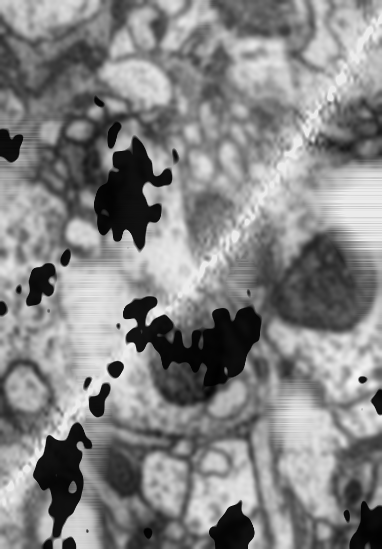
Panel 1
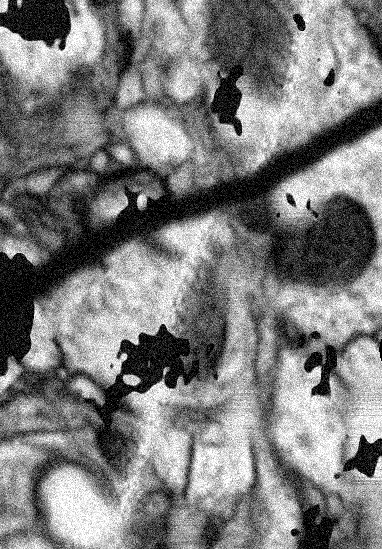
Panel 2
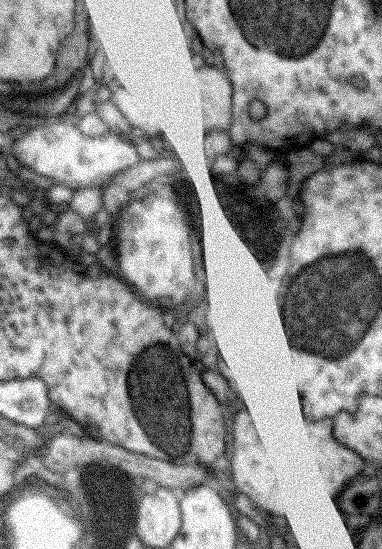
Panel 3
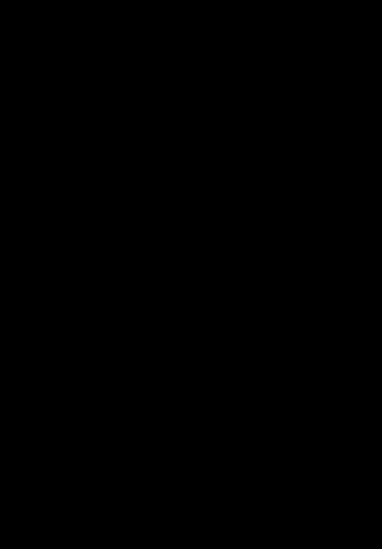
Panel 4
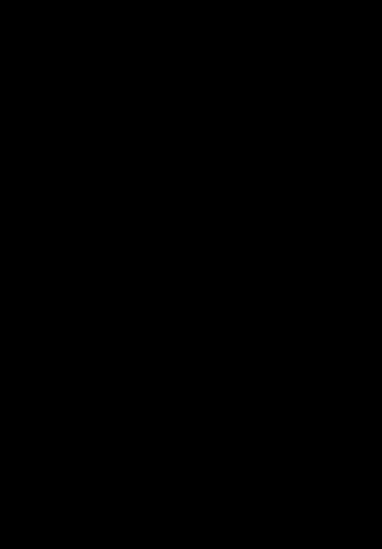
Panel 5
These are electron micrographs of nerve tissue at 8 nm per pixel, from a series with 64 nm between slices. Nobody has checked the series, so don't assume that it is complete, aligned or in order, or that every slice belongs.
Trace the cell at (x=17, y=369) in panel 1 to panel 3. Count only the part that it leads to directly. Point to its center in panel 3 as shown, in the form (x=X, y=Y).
(x=25, y=401)

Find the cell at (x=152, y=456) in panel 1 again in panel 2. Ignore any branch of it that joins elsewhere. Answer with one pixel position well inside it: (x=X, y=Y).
(x=172, y=445)

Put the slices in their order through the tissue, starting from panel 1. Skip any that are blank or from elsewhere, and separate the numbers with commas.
1, 2, 3

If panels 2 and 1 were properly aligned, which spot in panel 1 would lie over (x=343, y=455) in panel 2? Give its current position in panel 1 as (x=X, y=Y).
(x=332, y=486)

